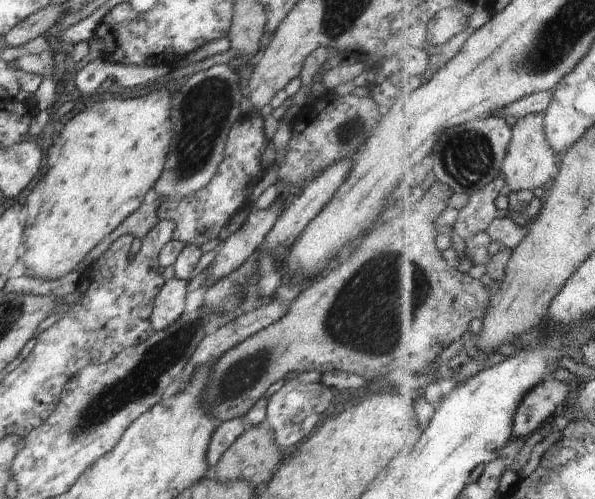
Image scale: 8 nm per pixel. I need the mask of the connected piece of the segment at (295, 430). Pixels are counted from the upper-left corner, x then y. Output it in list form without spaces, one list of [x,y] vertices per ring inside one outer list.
[[[297,378],[286,382],[268,398],[265,426],[275,434],[275,440],[284,451],[289,451],[303,438],[307,438],[326,417],[329,404],[333,402],[336,391],[323,383],[305,383]]]

